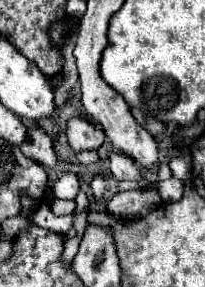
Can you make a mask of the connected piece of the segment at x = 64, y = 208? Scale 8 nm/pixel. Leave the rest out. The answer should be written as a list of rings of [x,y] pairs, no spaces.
[[[54,199],[52,201],[52,213],[54,215],[68,215],[68,213],[74,213],[74,209],[76,209],[76,201],[66,201],[66,199]]]

